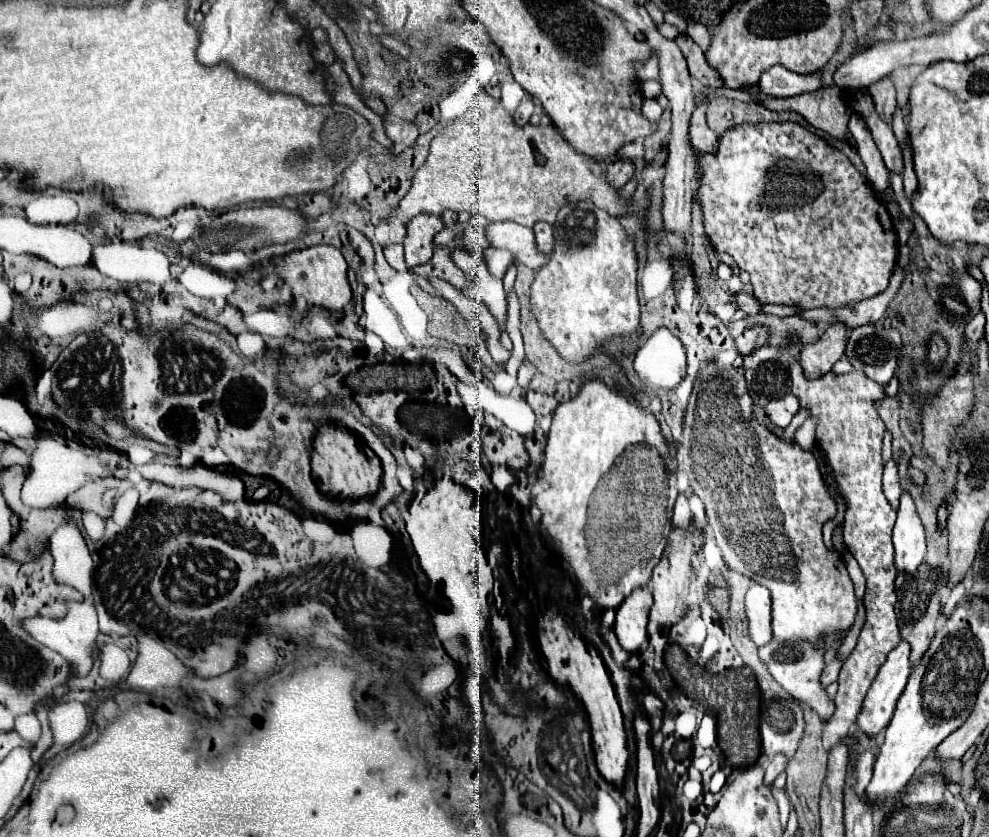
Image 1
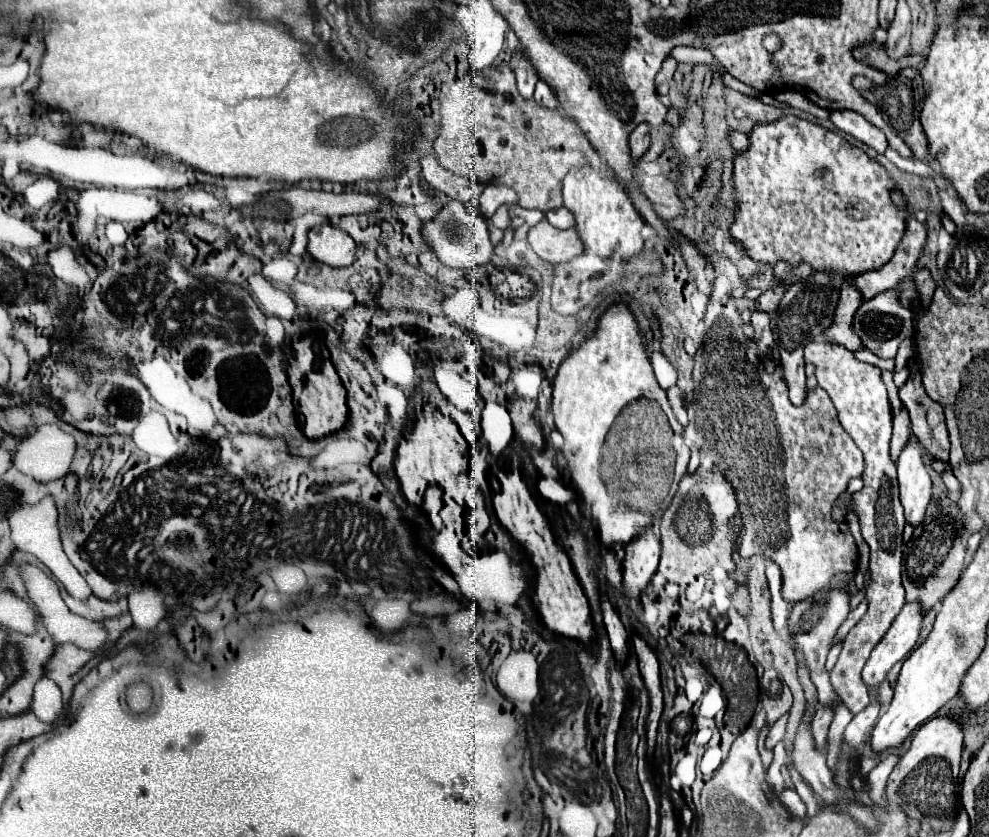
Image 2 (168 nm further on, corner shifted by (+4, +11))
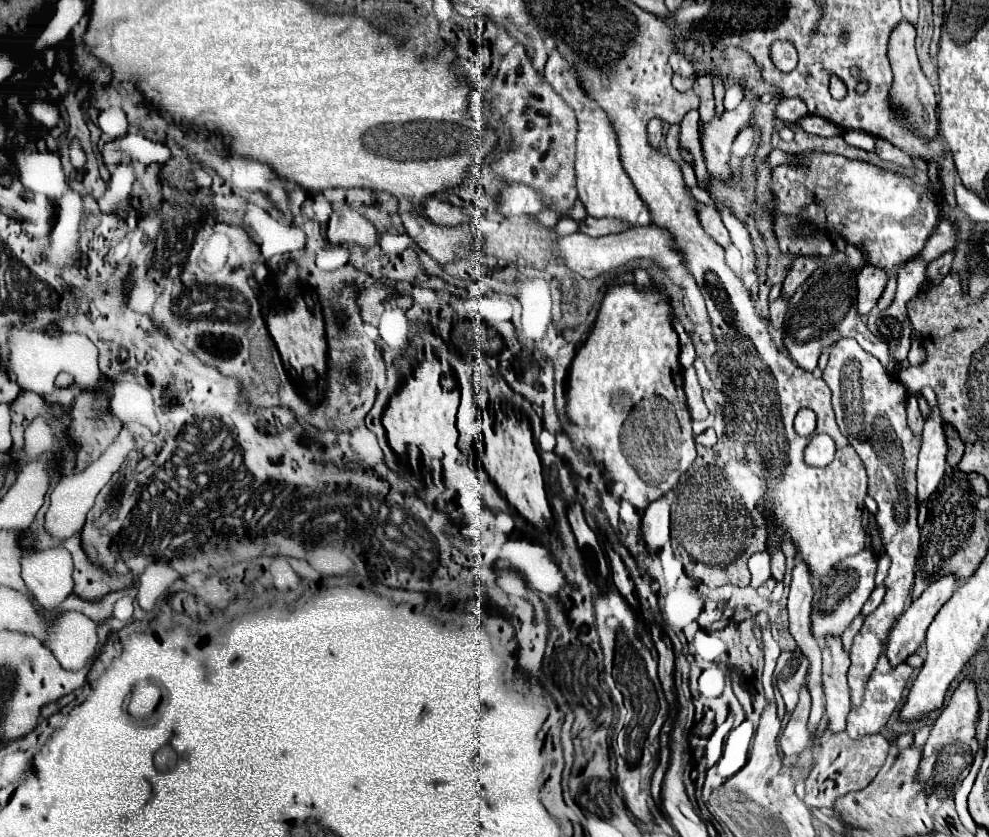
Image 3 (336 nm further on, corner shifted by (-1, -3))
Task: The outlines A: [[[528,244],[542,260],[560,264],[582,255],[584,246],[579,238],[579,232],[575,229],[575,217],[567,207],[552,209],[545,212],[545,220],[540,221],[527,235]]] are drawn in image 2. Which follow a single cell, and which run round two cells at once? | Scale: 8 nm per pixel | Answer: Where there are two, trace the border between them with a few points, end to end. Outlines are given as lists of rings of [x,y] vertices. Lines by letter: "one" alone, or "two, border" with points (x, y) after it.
A: two, border (545, 220), (548, 220), (557, 228), (574, 228)

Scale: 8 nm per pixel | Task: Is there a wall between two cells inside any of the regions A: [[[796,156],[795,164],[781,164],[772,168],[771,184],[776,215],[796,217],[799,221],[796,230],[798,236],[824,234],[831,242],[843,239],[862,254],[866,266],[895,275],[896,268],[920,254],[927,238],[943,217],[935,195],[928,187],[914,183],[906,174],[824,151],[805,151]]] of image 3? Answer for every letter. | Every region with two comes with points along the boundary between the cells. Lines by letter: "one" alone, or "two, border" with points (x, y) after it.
A: one

